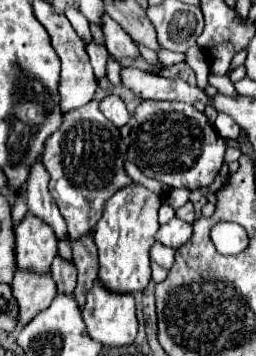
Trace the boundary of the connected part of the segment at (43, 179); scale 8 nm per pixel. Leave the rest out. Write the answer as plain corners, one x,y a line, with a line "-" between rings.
41,160
31,168
29,174
29,182
27,182
27,208
33,216
37,216
39,220
43,220
47,226
53,228
57,240
67,238
67,224
59,212
59,208
55,206
55,200
51,198
49,190
47,190
47,172
41,164

